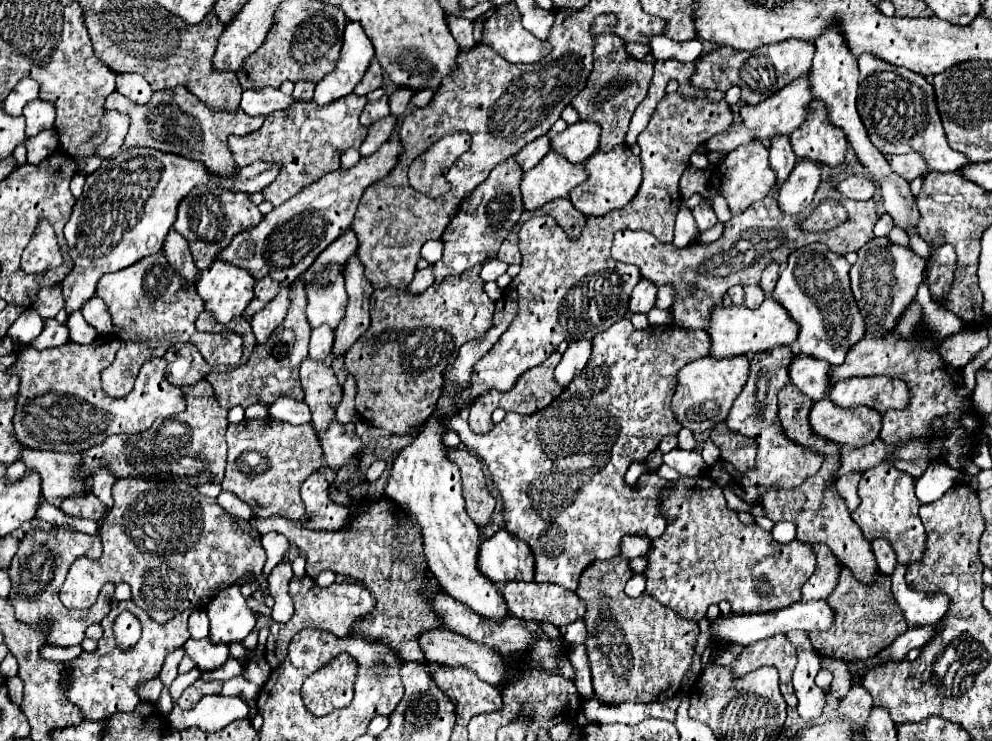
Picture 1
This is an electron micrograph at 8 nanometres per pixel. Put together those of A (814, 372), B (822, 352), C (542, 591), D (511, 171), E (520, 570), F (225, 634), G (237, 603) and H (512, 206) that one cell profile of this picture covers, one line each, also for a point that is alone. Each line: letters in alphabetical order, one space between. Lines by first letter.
A
B
C
D H
E
F G

